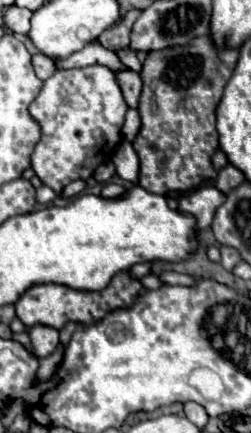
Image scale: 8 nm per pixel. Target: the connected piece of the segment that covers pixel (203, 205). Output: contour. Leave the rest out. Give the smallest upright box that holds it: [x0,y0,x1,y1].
[178,186,226,232]

